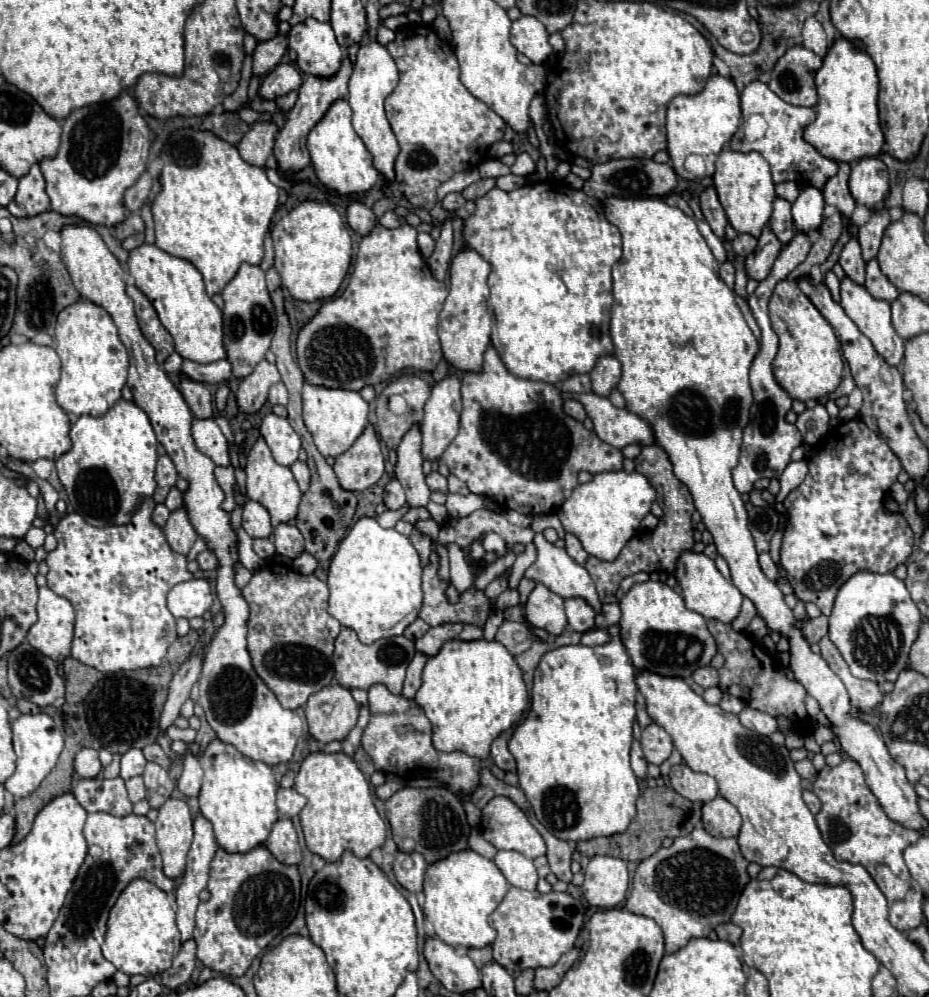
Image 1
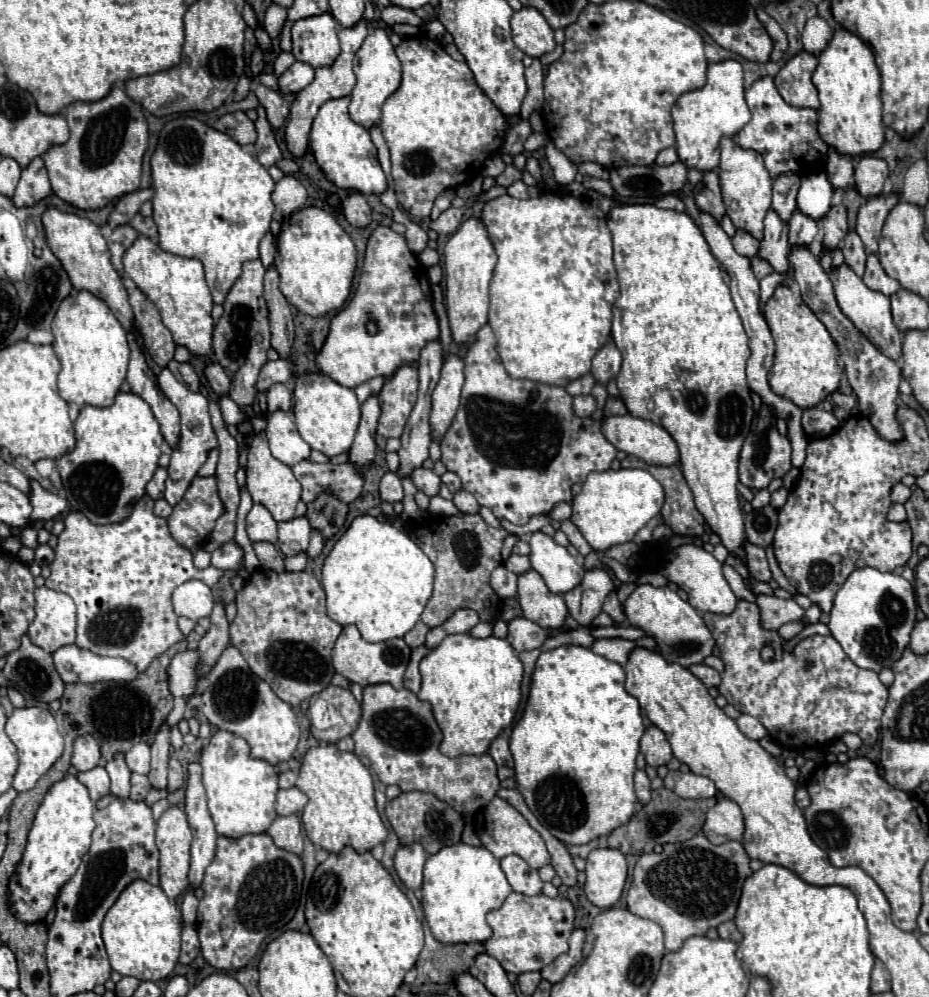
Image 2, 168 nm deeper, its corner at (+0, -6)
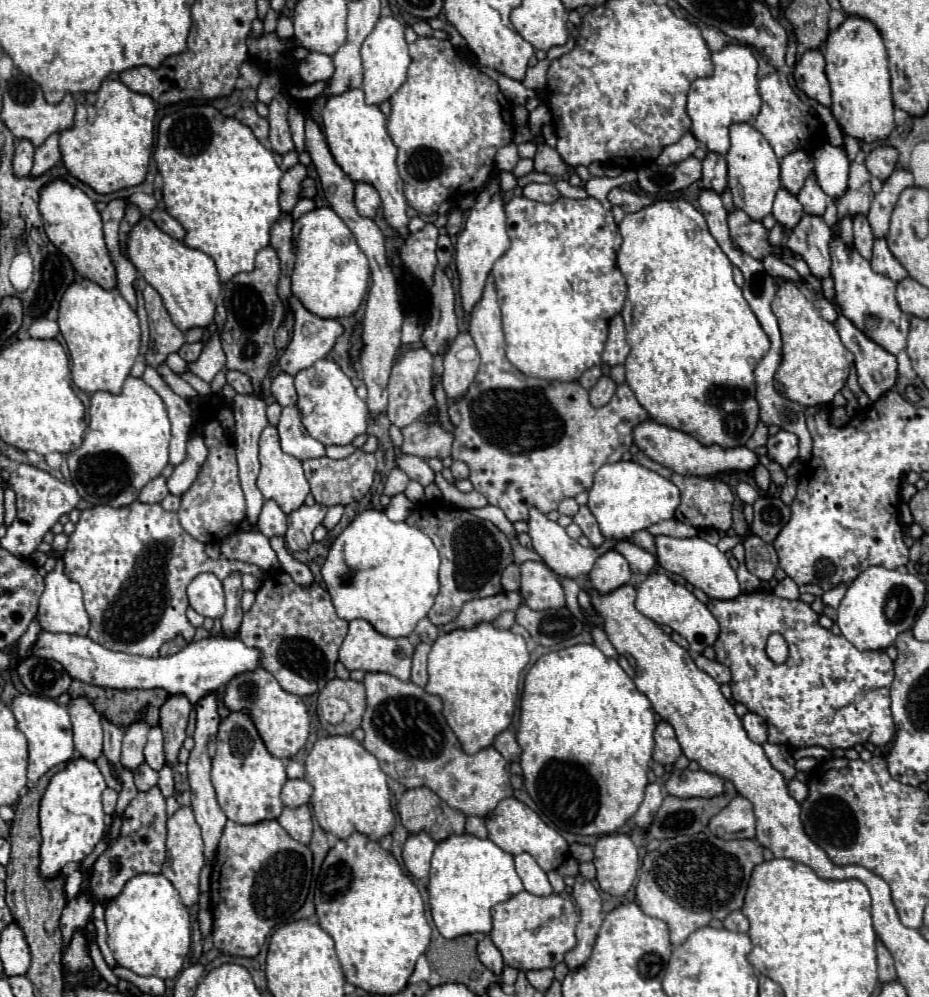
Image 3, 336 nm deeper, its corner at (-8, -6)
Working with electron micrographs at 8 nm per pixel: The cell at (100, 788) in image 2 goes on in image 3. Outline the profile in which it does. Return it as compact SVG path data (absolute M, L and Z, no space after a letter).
M106 787L106 791L102 793L102 801L104 801L104 811L106 813L114 813L116 809L116 799L118 799L118 793L110 787Z

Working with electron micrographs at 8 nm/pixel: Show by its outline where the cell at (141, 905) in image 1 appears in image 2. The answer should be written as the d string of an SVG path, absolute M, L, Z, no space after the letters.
M142 879L132 881L102 921L102 941L112 969L140 981L166 979L178 963L182 925L178 903L168 899L158 885Z

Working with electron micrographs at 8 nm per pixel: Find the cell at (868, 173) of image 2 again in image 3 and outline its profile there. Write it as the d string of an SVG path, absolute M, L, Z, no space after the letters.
M876 147L866 157L866 169L872 177L878 177L880 181L886 181L898 165L898 151L894 147Z

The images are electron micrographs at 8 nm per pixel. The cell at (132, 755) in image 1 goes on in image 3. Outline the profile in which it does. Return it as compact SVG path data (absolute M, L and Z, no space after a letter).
M152 727L150 729L148 743L144 747L144 757L146 757L146 763L154 771L160 771L164 767L166 759L164 759L164 751L162 751L162 729L160 727Z

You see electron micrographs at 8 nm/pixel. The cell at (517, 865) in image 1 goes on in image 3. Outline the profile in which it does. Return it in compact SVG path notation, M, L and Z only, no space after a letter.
M520 853L514 857L516 863L516 873L524 883L524 889L532 895L550 895L552 887L546 877L546 873L540 869L540 865L532 859L528 853Z

